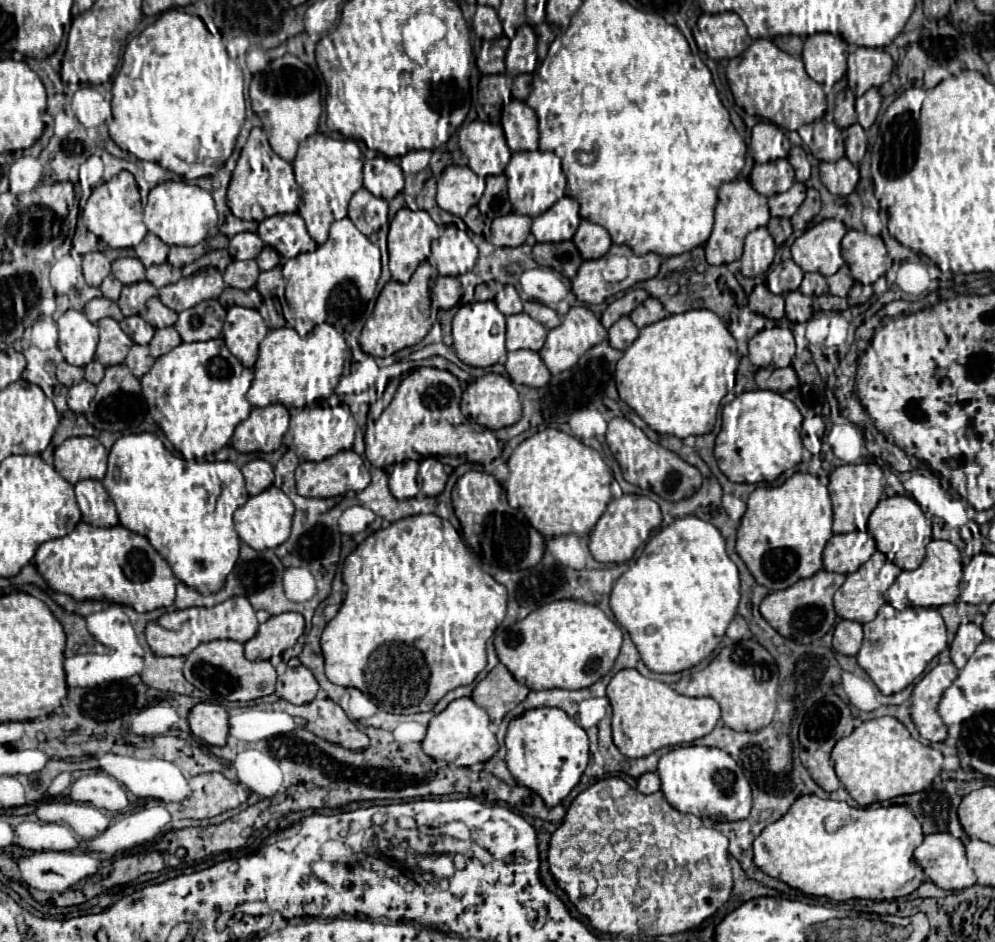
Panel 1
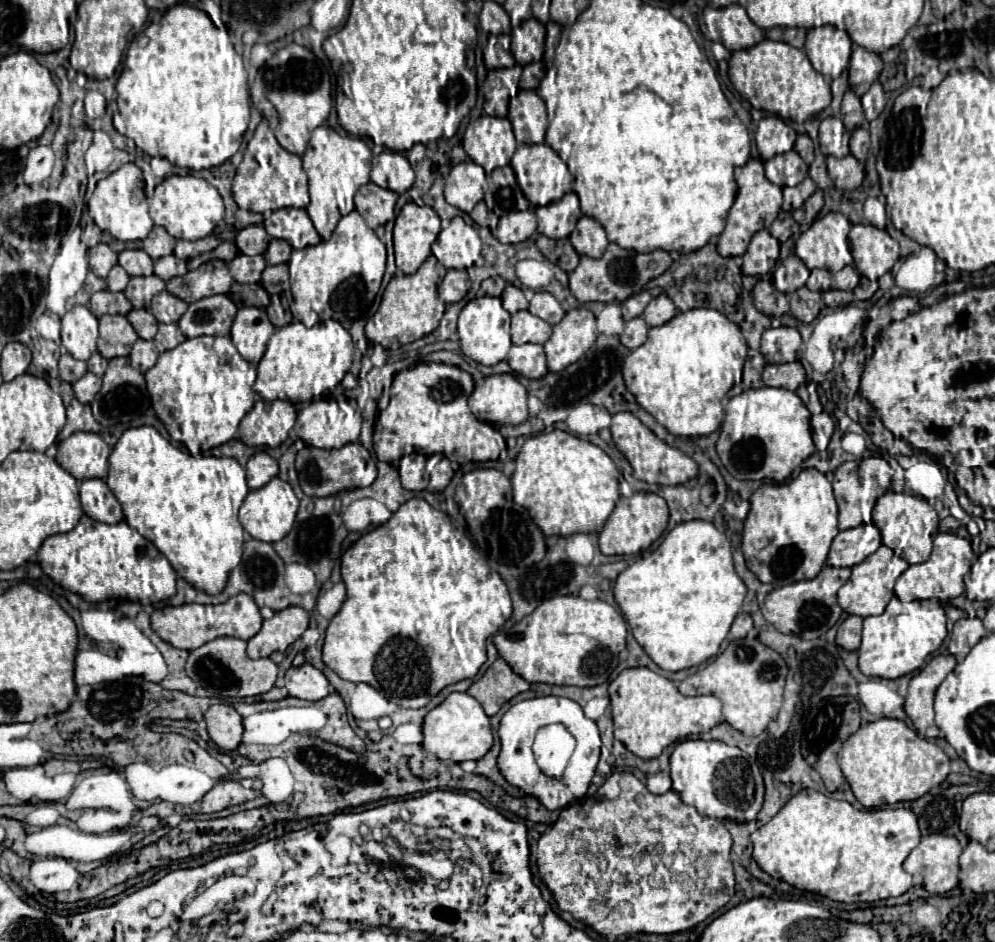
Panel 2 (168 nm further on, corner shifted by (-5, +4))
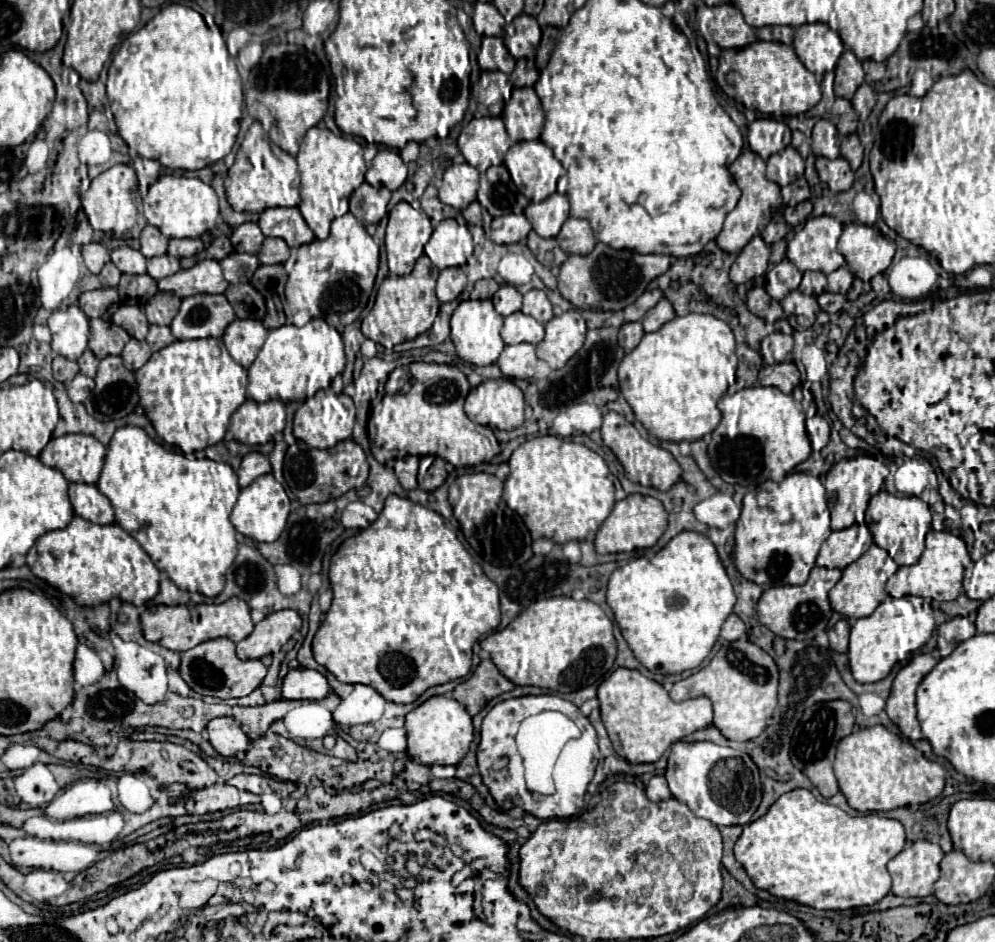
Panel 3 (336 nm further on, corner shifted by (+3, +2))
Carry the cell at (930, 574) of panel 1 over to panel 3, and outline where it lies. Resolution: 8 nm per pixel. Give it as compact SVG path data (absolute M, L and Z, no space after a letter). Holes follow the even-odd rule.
M930 530L926 534L926 550L922 552L918 564L900 566L896 570L896 574L886 582L886 592L894 598L912 594L912 596L938 600L938 602L956 600L962 594L962 576L964 576L966 564L970 564L970 554L968 554L962 538L958 538L946 530L944 532Z

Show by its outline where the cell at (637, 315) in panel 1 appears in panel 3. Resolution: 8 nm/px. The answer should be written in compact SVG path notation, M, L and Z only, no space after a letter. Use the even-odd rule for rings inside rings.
M662 298L662 300L644 316L642 324L644 324L644 330L646 330L646 332L656 332L660 326L664 326L666 322L670 322L672 318L676 318L676 312L674 312L672 304L670 304L666 298Z

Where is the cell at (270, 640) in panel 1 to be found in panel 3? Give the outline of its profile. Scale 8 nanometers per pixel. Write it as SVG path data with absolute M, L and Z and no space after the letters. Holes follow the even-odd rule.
M280 610L276 614L268 614L262 622L254 626L248 638L236 644L236 654L244 660L276 654L292 638L292 634L300 630L300 626L300 614L294 610Z

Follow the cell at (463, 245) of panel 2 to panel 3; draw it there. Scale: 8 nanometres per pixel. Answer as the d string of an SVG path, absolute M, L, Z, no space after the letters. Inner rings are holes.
M448 218L448 220L442 220L434 228L432 238L428 240L428 244L424 248L426 256L440 270L450 268L450 266L461 266L468 280L465 289L467 292L471 292L479 280L478 260L476 260L474 252L472 254L472 250L474 250L472 237L474 241L472 230L468 232L466 226L460 226L454 218Z

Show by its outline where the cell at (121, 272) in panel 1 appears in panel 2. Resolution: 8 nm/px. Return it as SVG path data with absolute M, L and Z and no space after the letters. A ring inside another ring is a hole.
M124 250L124 252L120 252L118 264L130 276L150 276L152 274L152 258L144 250Z

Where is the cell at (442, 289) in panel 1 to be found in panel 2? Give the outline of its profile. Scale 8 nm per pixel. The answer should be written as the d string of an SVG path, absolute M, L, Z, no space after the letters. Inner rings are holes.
M449 269L438 288L438 296L444 304L454 304L460 302L468 290L470 290L468 274L464 270Z

